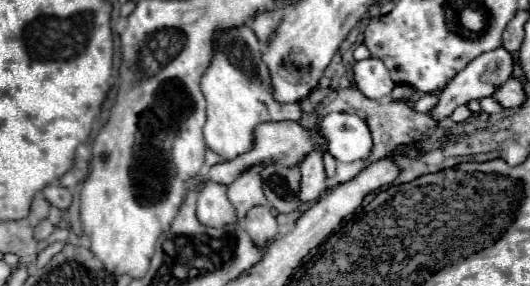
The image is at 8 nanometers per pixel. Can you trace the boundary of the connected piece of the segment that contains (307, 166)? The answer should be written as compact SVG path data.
M311 151L301 163L301 185L299 185L299 201L311 203L327 189L327 177L323 169L323 151Z

